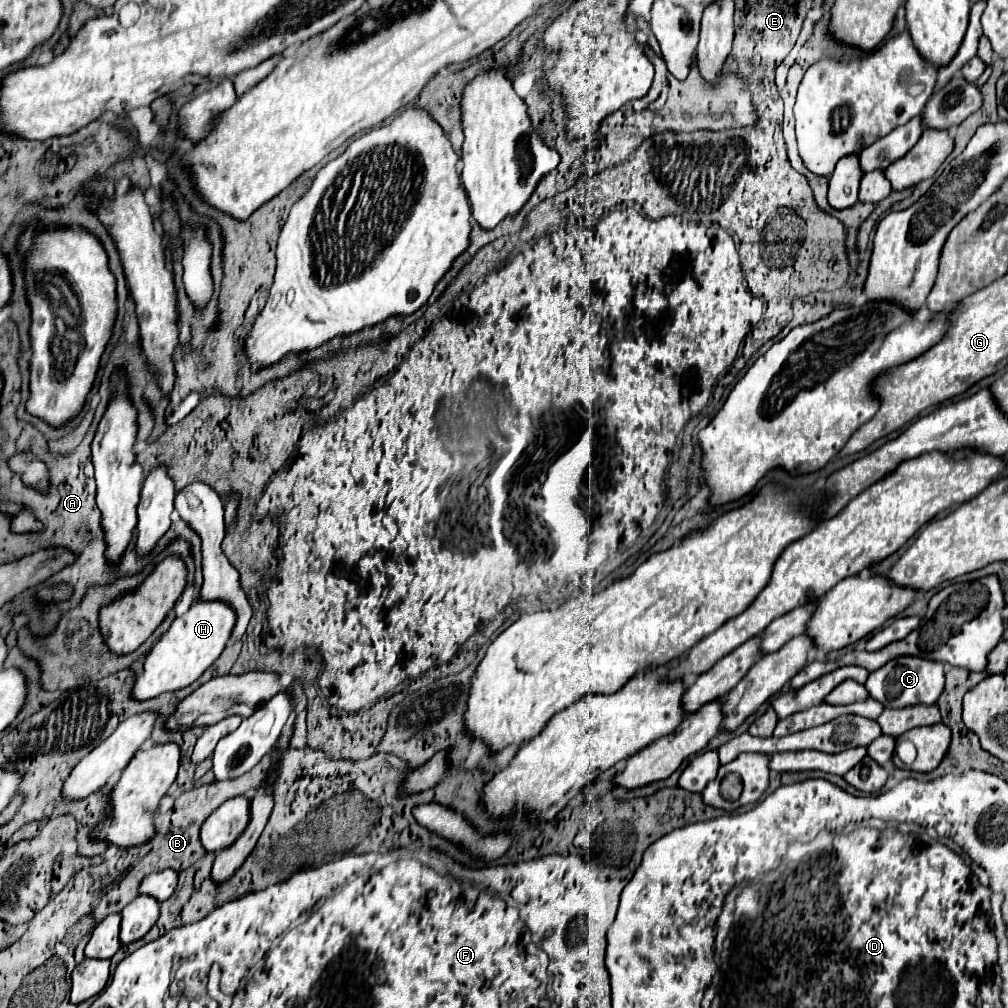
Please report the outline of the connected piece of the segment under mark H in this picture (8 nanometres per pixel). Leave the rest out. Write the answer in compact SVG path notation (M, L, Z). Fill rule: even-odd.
M197 600L183 616L175 618L171 628L151 648L145 658L145 670L135 682L133 698L149 700L163 692L173 692L195 682L225 650L225 644L235 626L235 610L227 602L201 602Z

